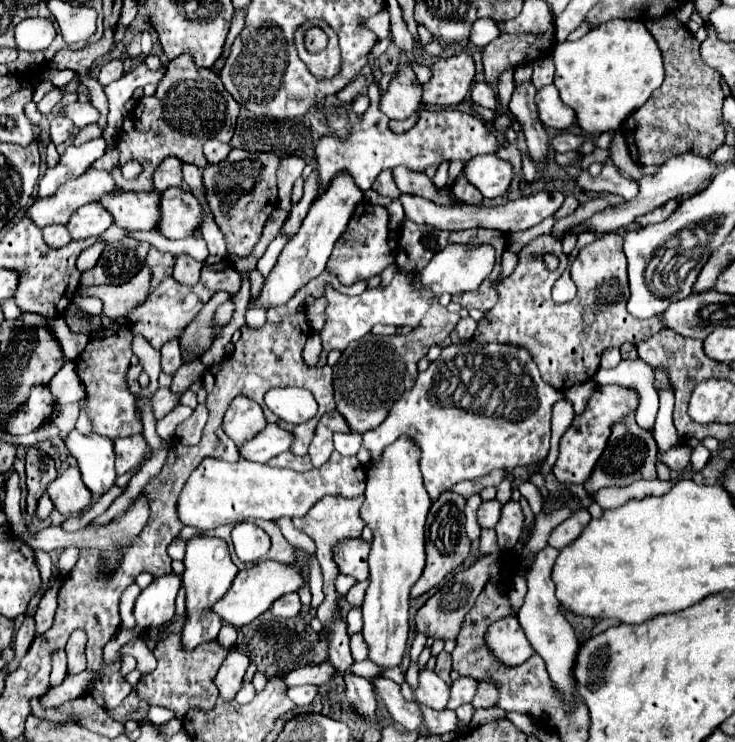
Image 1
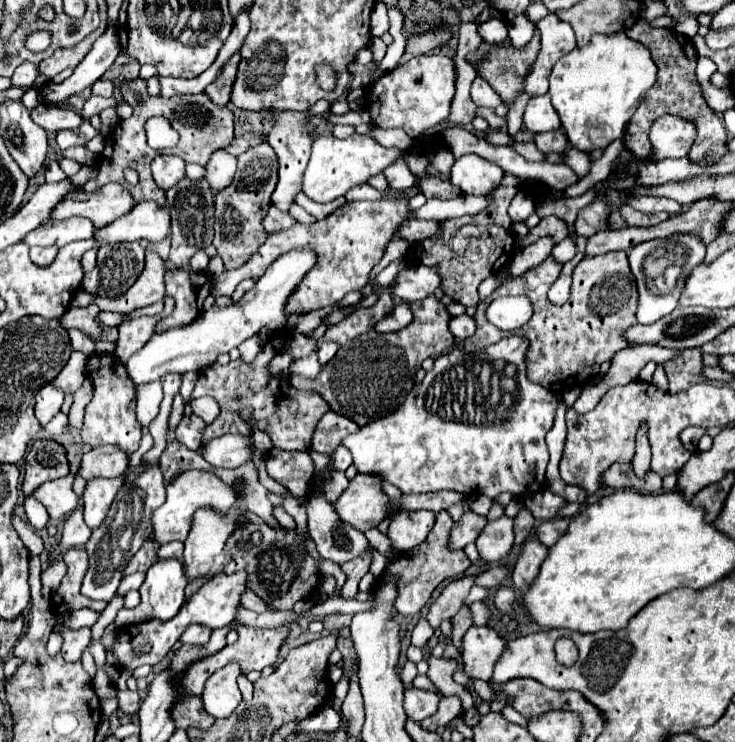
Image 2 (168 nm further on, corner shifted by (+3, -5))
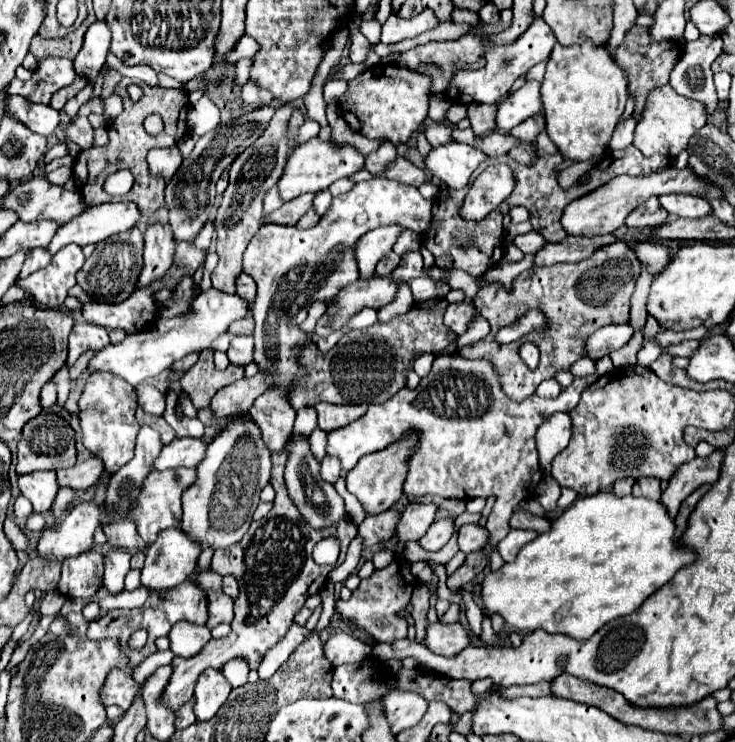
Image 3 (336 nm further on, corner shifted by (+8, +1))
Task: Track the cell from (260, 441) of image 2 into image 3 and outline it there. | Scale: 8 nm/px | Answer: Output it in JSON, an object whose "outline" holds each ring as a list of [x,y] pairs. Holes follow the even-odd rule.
{"outline":[[[269,389],[260,395],[249,410],[249,414],[261,427],[267,447],[271,451],[281,451],[295,423],[295,409],[281,395],[281,389]]]}

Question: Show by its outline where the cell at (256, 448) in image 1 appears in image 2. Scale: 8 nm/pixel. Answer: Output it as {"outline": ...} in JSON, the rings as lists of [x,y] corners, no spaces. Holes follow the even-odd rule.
{"outline":[[[222,435],[200,449],[202,457],[208,463],[216,467],[228,467],[228,469],[236,469],[252,461],[254,451],[256,449],[252,437],[242,437],[242,435]]]}

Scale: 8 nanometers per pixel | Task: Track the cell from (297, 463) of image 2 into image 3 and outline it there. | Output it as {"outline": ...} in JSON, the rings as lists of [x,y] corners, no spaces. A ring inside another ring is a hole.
{"outline":[[[285,449],[271,453],[273,469],[271,469],[271,483],[275,489],[273,509],[261,519],[253,521],[249,531],[243,535],[239,543],[227,549],[217,549],[213,555],[211,569],[219,575],[235,575],[239,581],[239,597],[235,599],[235,619],[231,623],[231,633],[221,639],[209,641],[199,655],[193,659],[175,657],[173,659],[173,675],[169,679],[169,687],[165,687],[163,703],[177,711],[183,703],[193,697],[193,687],[197,677],[205,669],[221,669],[229,659],[243,657],[249,661],[251,669],[257,669],[267,649],[277,645],[281,637],[289,631],[293,623],[293,615],[305,605],[305,599],[321,589],[327,581],[329,571],[339,566],[346,557],[349,541],[357,535],[357,526],[350,525],[351,521],[341,519],[335,526],[325,529],[313,529],[301,517],[297,507],[293,507],[285,483],[283,483],[283,469],[285,469]],[[334,536],[339,537],[340,553],[335,565],[317,565],[311,559],[313,545],[321,539]]]}

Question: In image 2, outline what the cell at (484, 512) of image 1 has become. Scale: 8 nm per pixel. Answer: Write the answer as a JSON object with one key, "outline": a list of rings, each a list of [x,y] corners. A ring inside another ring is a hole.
{"outline":[[[468,511],[458,523],[454,523],[452,537],[450,537],[450,547],[452,549],[464,549],[468,543],[474,543],[476,537],[486,527],[486,523],[488,523],[486,517],[474,513],[474,511]]]}

